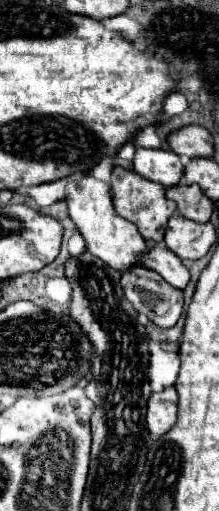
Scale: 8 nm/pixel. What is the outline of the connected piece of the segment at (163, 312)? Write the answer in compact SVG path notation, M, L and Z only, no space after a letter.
M134 266L122 274L122 290L136 312L142 312L160 328L170 328L182 314L182 290L166 284L166 280L148 268Z

